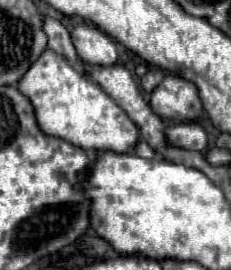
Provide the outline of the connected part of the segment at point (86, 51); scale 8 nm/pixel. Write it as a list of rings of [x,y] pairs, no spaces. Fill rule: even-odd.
[[[89,24],[75,26],[71,38],[81,60],[89,60],[89,64],[117,64],[115,42],[99,28]]]

